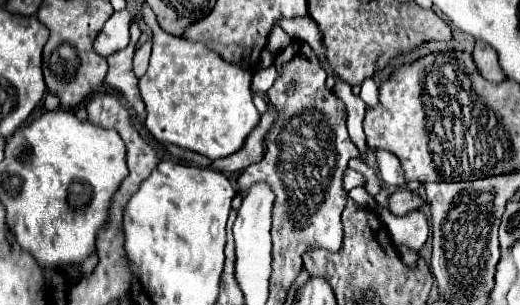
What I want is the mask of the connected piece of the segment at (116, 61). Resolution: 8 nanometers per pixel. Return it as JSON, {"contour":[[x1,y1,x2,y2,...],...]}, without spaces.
{"contour":[[133,21,131,27,131,45,125,47,123,51,113,53,107,63,109,63,109,73,105,77,105,85,109,85,111,89,117,89,127,103,137,111,139,119,145,119,145,103,139,95,139,87,137,87,137,77,133,73,133,53,135,53,135,45,141,37,141,27,137,21]]}

